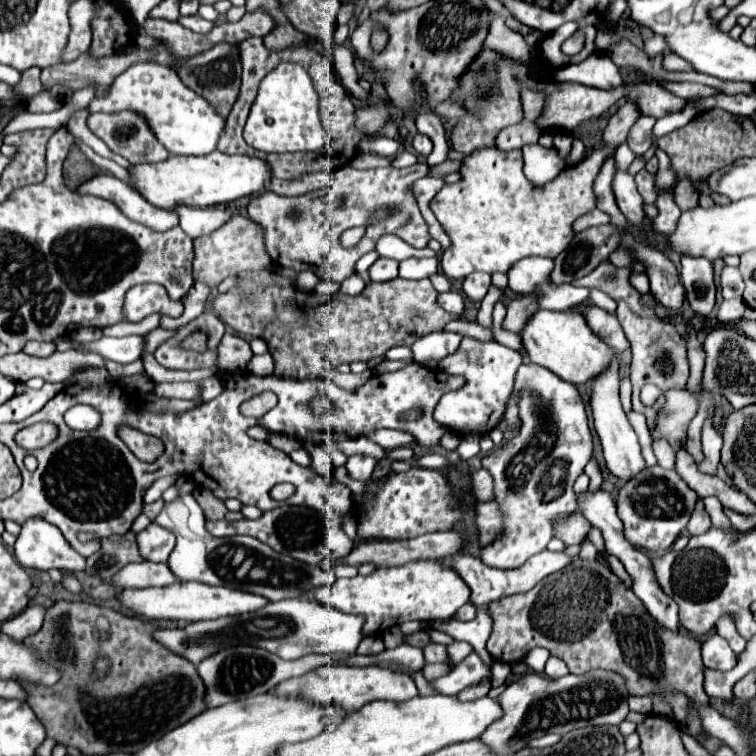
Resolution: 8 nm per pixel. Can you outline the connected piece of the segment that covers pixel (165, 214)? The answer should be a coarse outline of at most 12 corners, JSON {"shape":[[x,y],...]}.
{"shape":[[109,172],[75,192],[111,200],[131,220],[159,232],[179,222]]}

